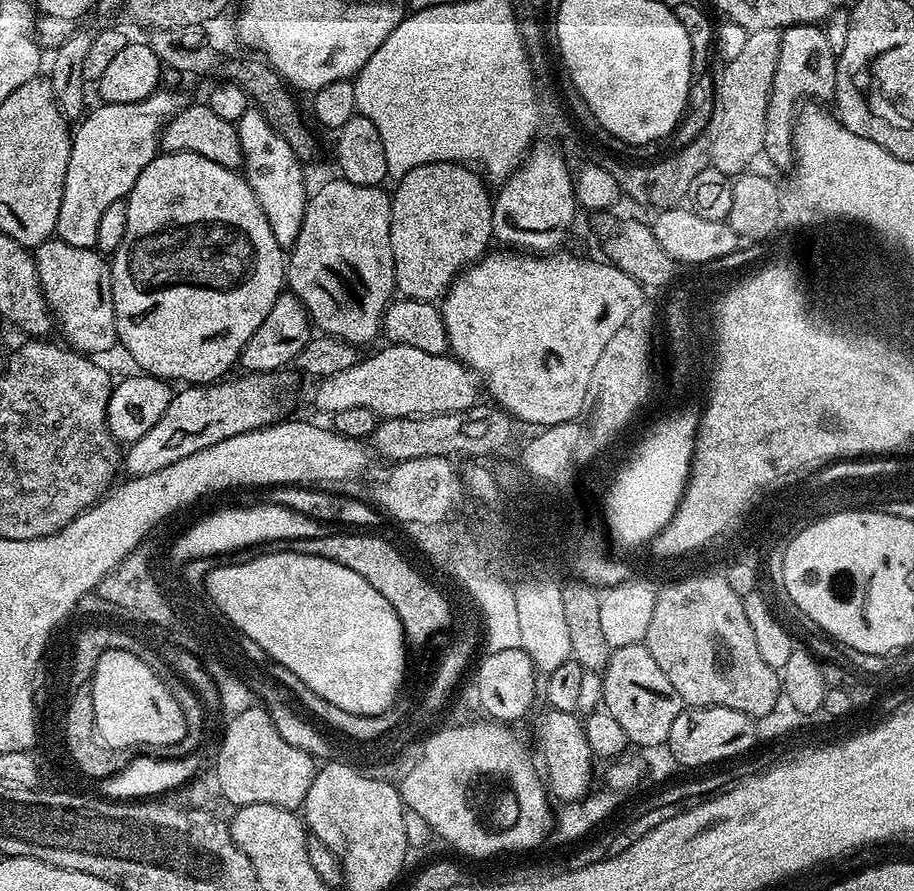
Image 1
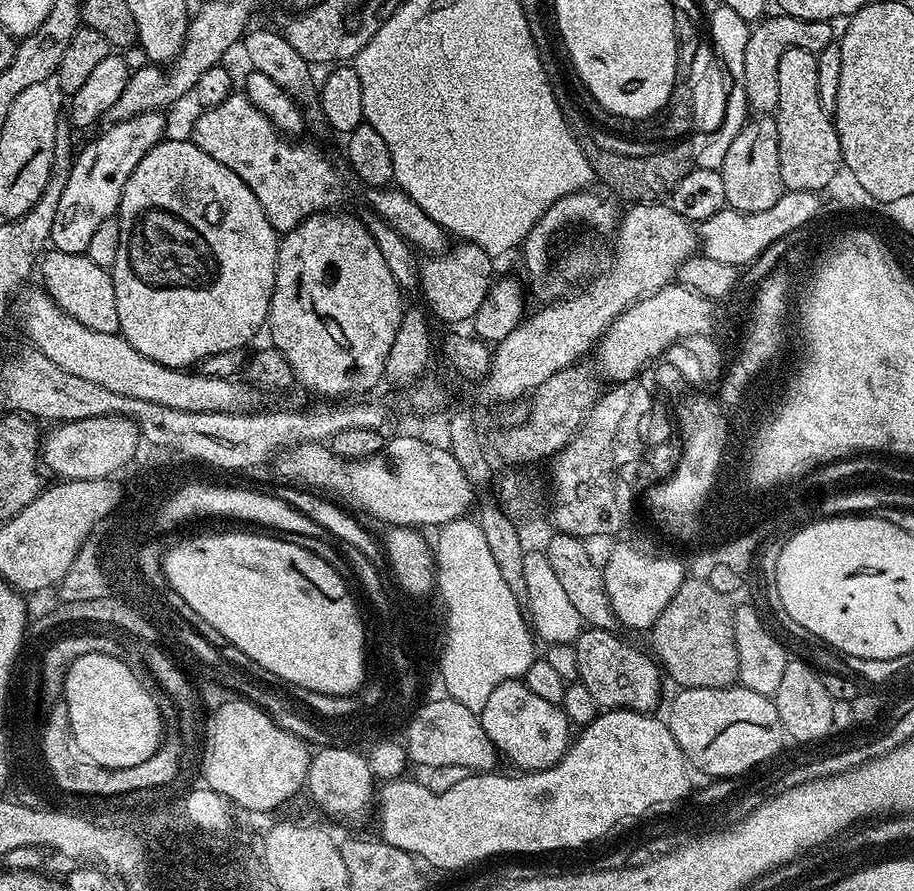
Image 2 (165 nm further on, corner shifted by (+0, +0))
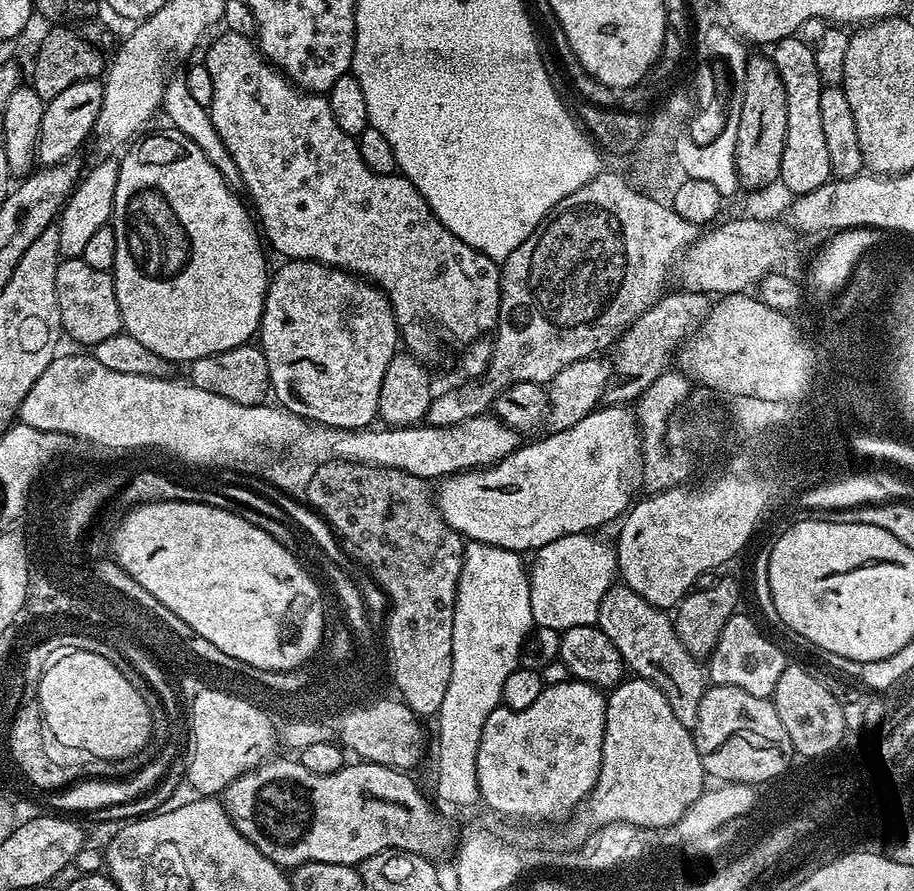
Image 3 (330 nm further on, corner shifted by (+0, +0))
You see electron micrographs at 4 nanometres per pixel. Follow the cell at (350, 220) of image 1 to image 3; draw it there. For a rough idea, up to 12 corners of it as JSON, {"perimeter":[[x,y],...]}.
{"perimeter":[[313,260],[271,273],[258,347],[275,403],[377,419],[398,353],[375,284]]}

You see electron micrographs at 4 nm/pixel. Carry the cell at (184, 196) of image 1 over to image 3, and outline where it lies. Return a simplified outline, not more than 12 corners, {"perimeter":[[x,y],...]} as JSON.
{"perimeter":[[190,138],[119,157],[123,331],[191,362],[259,333],[253,213]]}

